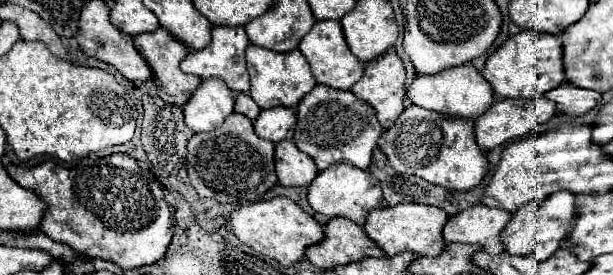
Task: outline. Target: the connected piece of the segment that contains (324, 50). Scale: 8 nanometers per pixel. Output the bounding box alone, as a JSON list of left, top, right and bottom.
[299,20,363,88]

